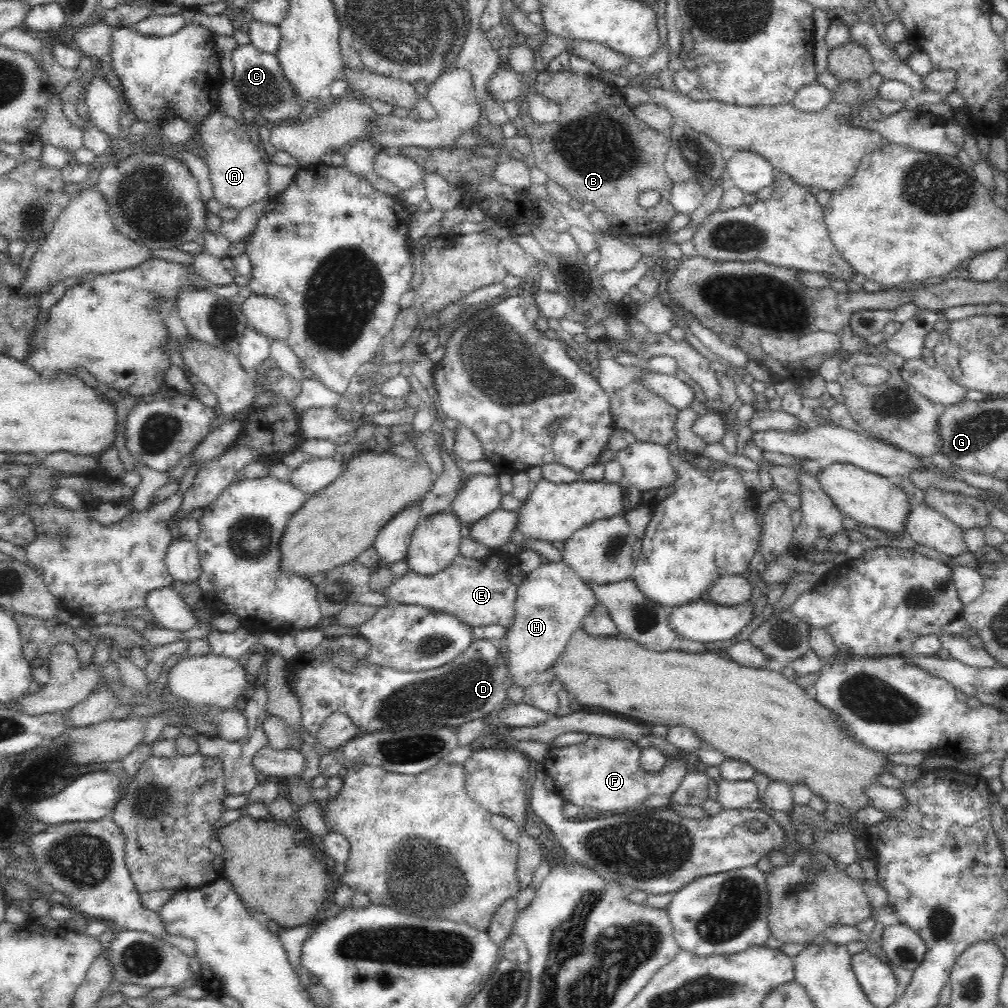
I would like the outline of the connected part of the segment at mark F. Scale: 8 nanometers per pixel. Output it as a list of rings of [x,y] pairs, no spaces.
[[[590,735],[584,743],[551,747],[542,763],[564,802],[596,812],[635,812],[642,809],[645,799],[655,794],[672,797],[684,776],[690,772],[692,763],[687,756],[670,756],[658,772],[645,771],[639,764],[640,751],[641,748],[630,740]]]

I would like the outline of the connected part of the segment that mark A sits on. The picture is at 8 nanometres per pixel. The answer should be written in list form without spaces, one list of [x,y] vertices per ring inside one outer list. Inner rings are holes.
[[[218,109],[200,123],[198,129],[198,135],[203,144],[202,149],[204,149],[200,154],[208,167],[213,198],[223,208],[239,211],[262,199],[269,199],[269,166],[264,164],[256,145],[251,142],[247,132],[248,126],[249,124],[245,121],[234,120]]]

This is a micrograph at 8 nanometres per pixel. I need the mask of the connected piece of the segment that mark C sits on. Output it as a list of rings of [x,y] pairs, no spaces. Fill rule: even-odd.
[[[249,43],[236,45],[231,53],[227,54],[227,57],[232,62],[234,72],[231,80],[235,85],[238,98],[240,98],[242,109],[252,109],[261,121],[268,124],[288,122],[290,118],[294,119],[300,114],[305,102],[297,98],[297,94],[284,78],[275,54],[260,52]]]

